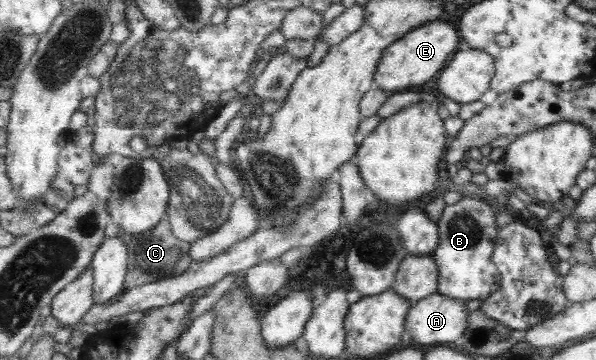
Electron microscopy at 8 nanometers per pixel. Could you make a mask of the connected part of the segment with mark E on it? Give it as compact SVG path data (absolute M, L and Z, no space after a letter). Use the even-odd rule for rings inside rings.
M438 19L424 23L410 31L410 36L402 35L394 44L389 44L390 48L386 47L386 56L382 56L382 64L377 64L378 76L373 76L373 84L388 94L424 84L443 68L449 60L448 54L456 50L456 44L458 34L452 24Z

